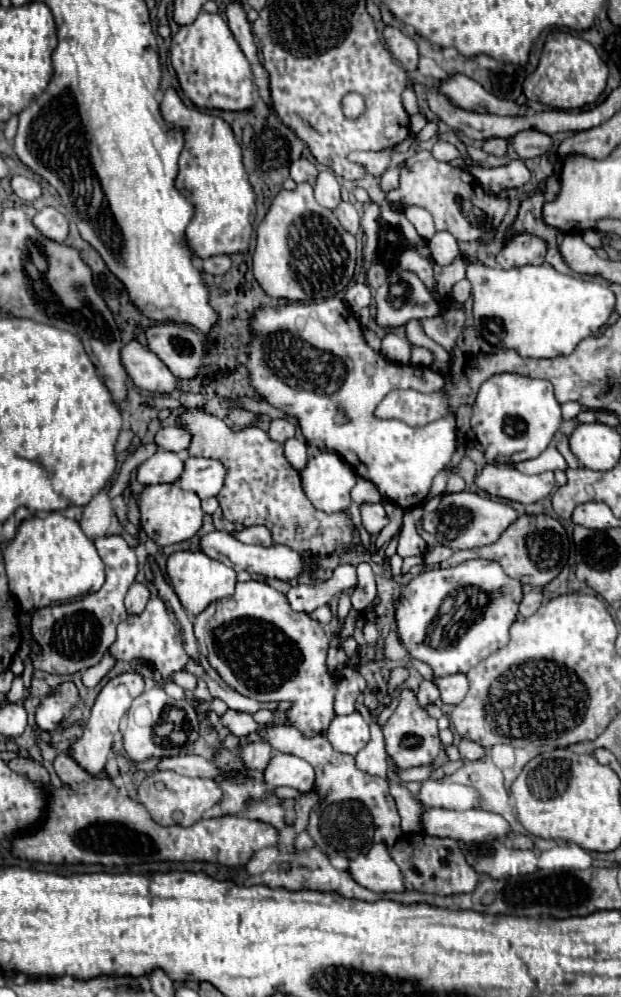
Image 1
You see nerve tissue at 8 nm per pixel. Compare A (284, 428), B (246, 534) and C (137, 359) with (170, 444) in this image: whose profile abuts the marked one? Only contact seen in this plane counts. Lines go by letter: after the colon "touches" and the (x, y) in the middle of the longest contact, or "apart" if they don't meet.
A: apart
B: apart
C: apart

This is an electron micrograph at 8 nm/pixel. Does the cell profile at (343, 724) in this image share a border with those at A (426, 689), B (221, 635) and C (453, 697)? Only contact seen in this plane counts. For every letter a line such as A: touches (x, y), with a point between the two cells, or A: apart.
A: apart
B: touches (330, 723)
C: apart

